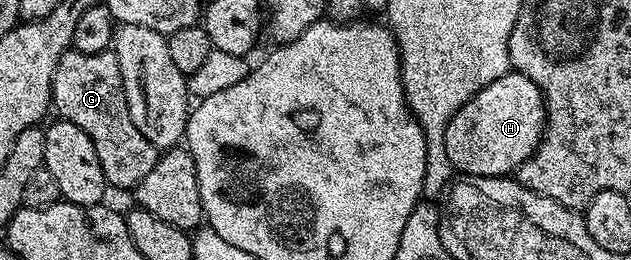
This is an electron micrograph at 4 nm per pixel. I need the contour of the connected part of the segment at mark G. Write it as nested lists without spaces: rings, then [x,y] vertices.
[[[67,51],[59,58],[59,66],[55,66],[55,74],[53,75],[53,103],[52,107],[57,108],[56,115],[60,119],[67,122],[75,122],[75,126],[79,126],[79,130],[83,130],[83,134],[87,134],[91,138],[91,142],[95,146],[95,154],[99,154],[99,166],[103,166],[103,174],[105,175],[105,183],[110,189],[113,188],[129,188],[136,189],[139,182],[143,182],[143,178],[147,178],[147,174],[151,174],[151,170],[157,165],[159,159],[159,150],[151,142],[147,142],[147,138],[143,138],[143,134],[139,134],[139,126],[135,126],[135,122],[131,122],[131,110],[127,106],[127,98],[123,90],[123,78],[119,74],[119,58],[115,58],[113,51],[100,52],[99,54],[83,54],[82,52]]]

